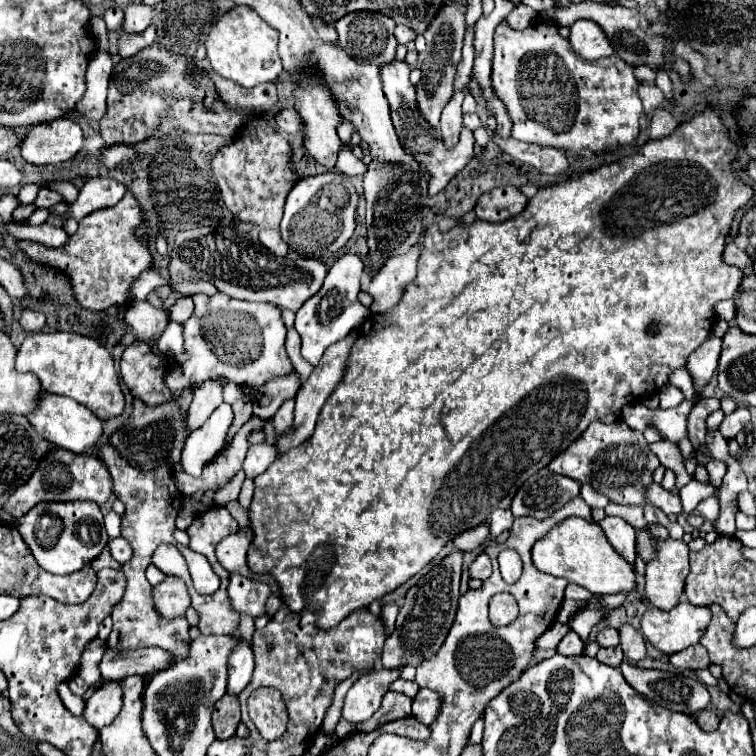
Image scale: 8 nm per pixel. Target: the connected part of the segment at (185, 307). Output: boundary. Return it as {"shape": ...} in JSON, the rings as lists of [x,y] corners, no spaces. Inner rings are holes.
{"shape":[[[179,298],[171,308],[169,308],[169,318],[173,322],[185,324],[185,320],[193,314],[193,300],[191,298]]]}

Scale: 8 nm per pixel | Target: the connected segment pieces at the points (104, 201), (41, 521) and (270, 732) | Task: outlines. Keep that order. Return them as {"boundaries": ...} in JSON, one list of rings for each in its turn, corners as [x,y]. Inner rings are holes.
{"boundaries":[[[[93,178],[89,182],[85,182],[85,186],[79,192],[79,198],[75,202],[69,204],[69,210],[65,216],[57,216],[57,214],[49,214],[49,224],[63,228],[63,220],[73,218],[73,220],[81,220],[87,214],[101,210],[101,208],[109,208],[115,206],[123,194],[127,192],[127,188],[119,182],[115,182],[113,178]]],[[[37,504],[27,516],[17,520],[17,530],[31,548],[37,564],[51,574],[73,574],[101,554],[107,544],[103,514],[99,504]]],[[[257,688],[249,700],[249,716],[265,740],[277,740],[287,726],[287,710],[279,690]]]]}

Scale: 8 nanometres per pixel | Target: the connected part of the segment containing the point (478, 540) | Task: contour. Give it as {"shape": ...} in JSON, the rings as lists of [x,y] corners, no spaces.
{"shape":[[[479,524],[479,528],[469,528],[467,532],[461,532],[453,540],[453,546],[463,552],[469,552],[479,548],[487,538],[489,538],[489,524]]]}

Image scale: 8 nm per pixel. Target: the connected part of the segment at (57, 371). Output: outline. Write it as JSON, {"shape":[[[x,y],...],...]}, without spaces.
{"shape":[[[39,332],[29,334],[17,350],[17,372],[31,372],[39,378],[41,388],[51,394],[61,394],[87,406],[97,418],[107,420],[119,416],[125,408],[125,396],[113,366],[111,354],[93,338],[73,332]]]}

